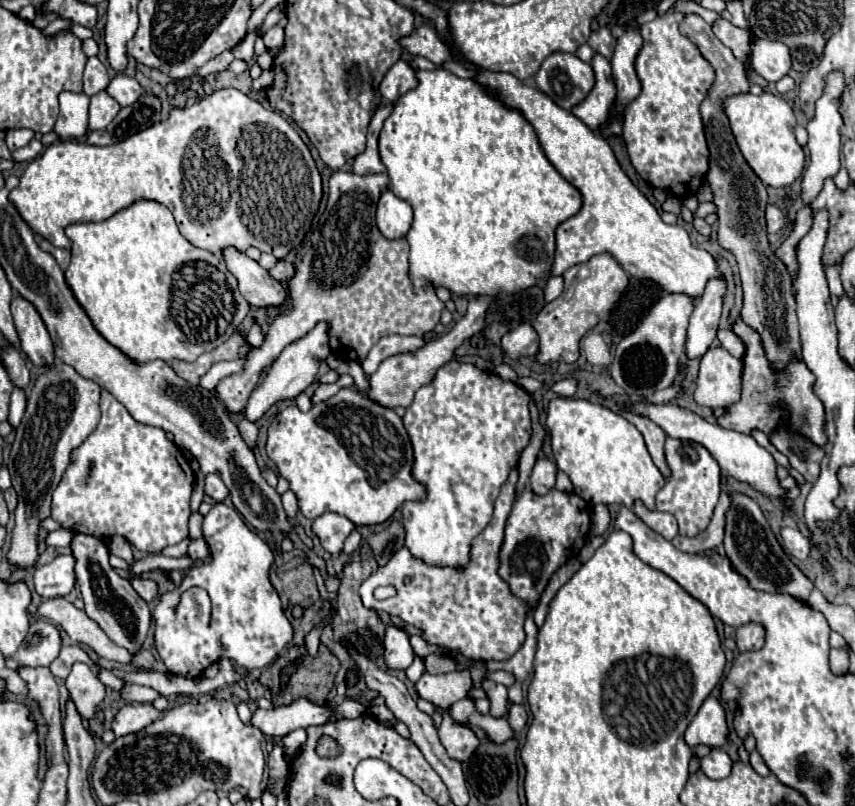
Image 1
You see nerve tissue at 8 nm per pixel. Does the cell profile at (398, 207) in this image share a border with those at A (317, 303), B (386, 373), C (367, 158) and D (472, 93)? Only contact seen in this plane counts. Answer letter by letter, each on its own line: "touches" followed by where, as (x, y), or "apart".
A: touches (376, 222)
B: apart
C: apart
D: touches (409, 206)

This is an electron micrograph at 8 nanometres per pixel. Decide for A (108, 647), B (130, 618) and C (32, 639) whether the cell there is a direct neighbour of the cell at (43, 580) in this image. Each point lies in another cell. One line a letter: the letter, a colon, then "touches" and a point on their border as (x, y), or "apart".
A: touches (55, 596)
B: touches (74, 569)
C: apart

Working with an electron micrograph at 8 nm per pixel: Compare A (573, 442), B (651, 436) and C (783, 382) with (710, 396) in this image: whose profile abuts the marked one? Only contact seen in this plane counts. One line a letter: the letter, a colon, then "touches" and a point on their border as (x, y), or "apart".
A: apart
B: apart
C: touches (740, 386)

